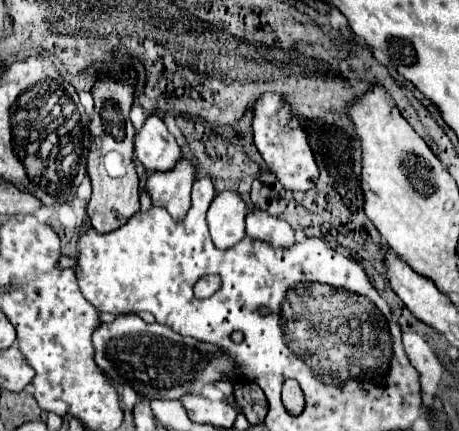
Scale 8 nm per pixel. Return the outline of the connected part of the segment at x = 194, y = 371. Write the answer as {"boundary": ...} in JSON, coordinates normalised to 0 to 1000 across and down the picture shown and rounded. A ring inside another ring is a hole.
{"boundary":[[[301,729],[261,733],[253,747],[222,752],[200,789],[209,845],[253,886],[279,886],[301,914],[322,923],[383,928],[401,914],[436,914],[440,896],[492,877],[514,854],[466,798],[392,780],[344,747],[318,752]]]}

